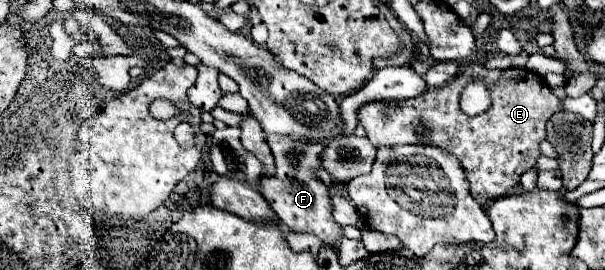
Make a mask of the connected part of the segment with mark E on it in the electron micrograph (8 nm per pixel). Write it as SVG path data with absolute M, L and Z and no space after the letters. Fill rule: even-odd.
M473 64L449 84L427 90L413 100L399 104L375 102L363 106L363 110L359 110L359 124L365 126L367 138L377 148L421 144L435 146L457 156L471 184L471 196L485 206L503 194L507 196L519 184L521 174L535 166L539 157L539 142L545 138L545 124L559 110L561 100L535 72L525 68L485 70L479 64ZM469 82L485 82L487 90L491 90L489 94L493 104L481 116L467 116L459 106L461 88Z

